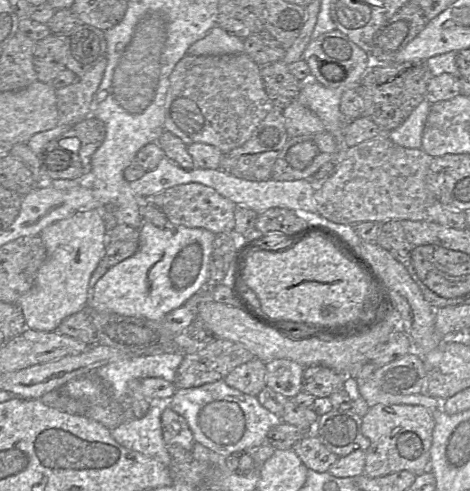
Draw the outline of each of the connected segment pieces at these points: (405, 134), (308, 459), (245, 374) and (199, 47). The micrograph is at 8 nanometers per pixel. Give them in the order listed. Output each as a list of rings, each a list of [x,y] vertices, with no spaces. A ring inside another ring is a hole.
[[[423,100],[396,129],[387,133],[396,144],[411,149],[422,147],[422,134],[429,114],[431,104]]]
[[[314,433],[307,435],[291,449],[308,469],[317,472],[327,472],[339,458],[328,450]]]
[[[254,358],[234,368],[223,380],[228,386],[257,397],[266,386],[266,375],[266,363]]]
[[[215,25],[205,37],[193,43],[187,51],[191,56],[218,56],[244,53],[243,39]]]

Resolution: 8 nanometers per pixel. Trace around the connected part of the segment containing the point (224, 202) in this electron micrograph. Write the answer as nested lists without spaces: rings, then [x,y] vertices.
[[[200,183],[181,184],[146,198],[166,215],[170,226],[202,228],[215,235],[234,232],[237,205],[211,187]]]

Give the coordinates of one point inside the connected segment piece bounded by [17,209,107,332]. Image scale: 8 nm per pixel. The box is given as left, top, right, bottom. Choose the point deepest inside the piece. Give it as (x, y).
(75, 246)

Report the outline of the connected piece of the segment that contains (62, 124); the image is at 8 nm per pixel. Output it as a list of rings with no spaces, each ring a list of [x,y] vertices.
[[[107,54],[89,71],[63,88],[56,89],[58,122],[50,130],[33,135],[27,142],[35,154],[54,138],[67,132],[75,124],[83,121],[90,114],[90,105],[101,83],[107,65]]]

